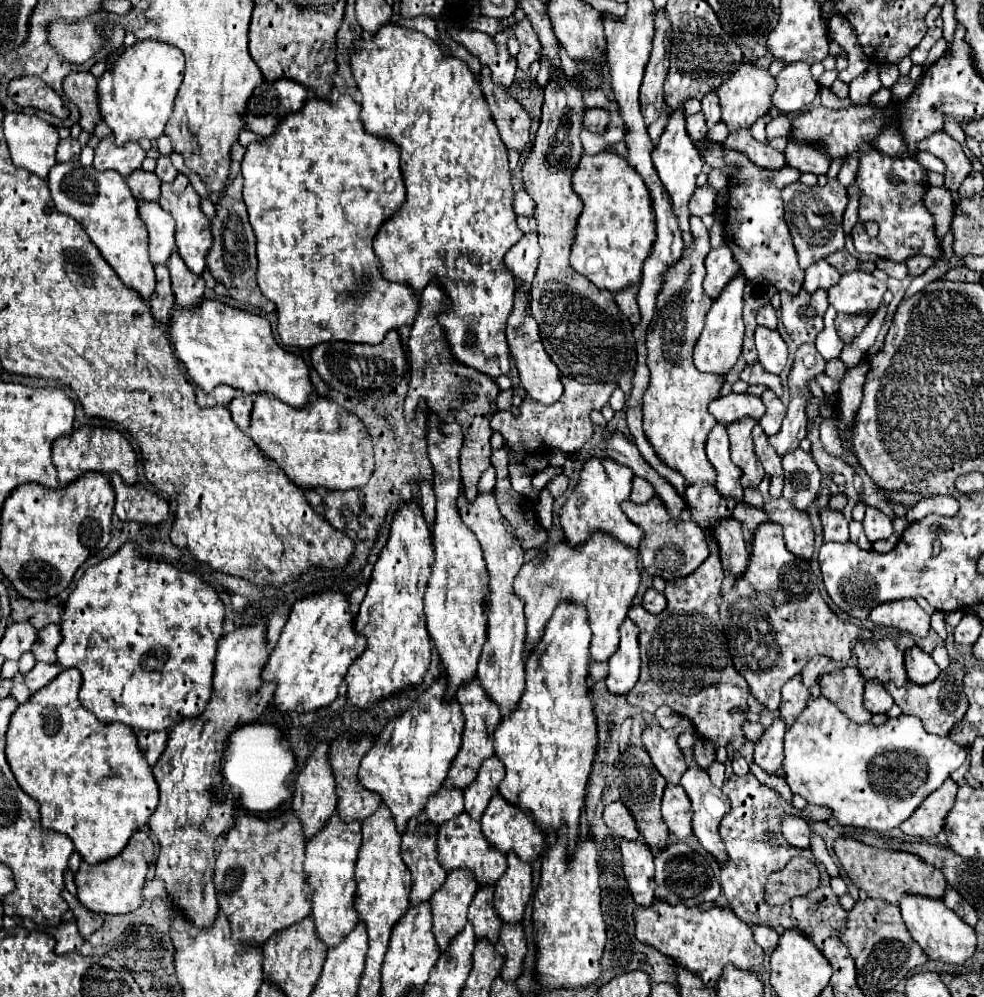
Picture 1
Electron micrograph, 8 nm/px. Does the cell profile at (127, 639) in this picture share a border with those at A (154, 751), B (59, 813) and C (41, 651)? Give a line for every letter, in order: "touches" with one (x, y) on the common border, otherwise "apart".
A: touches (152, 730)
B: touches (91, 710)
C: touches (58, 643)

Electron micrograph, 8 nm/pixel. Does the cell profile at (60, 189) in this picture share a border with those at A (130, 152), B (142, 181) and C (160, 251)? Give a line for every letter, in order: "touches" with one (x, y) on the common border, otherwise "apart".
A: touches (109, 169)
B: touches (130, 189)
C: touches (146, 232)

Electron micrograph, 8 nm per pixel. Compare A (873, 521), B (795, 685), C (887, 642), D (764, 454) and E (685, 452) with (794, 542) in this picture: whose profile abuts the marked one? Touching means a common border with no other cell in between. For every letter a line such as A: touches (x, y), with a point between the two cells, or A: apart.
A: apart
B: apart
C: apart
D: touches (774, 497)
E: apart

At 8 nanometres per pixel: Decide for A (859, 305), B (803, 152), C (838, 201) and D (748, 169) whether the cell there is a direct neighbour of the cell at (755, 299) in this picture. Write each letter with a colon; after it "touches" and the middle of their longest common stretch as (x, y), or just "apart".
A: apart
B: apart
C: apart
D: touches (767, 279)

